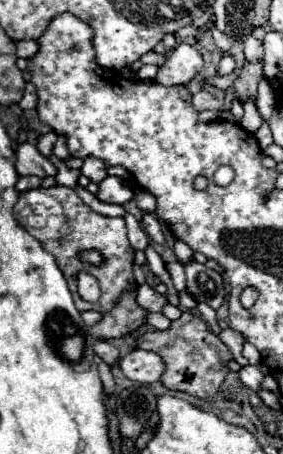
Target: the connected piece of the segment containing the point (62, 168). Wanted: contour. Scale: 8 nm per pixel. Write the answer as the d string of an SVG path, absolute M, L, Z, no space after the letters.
M49 156L49 160L55 164L55 168L57 168L57 176L55 176L55 180L59 182L59 184L63 184L63 186L69 186L69 188L73 188L75 184L77 184L77 178L79 178L79 170L71 170L71 168L67 168L57 156Z

